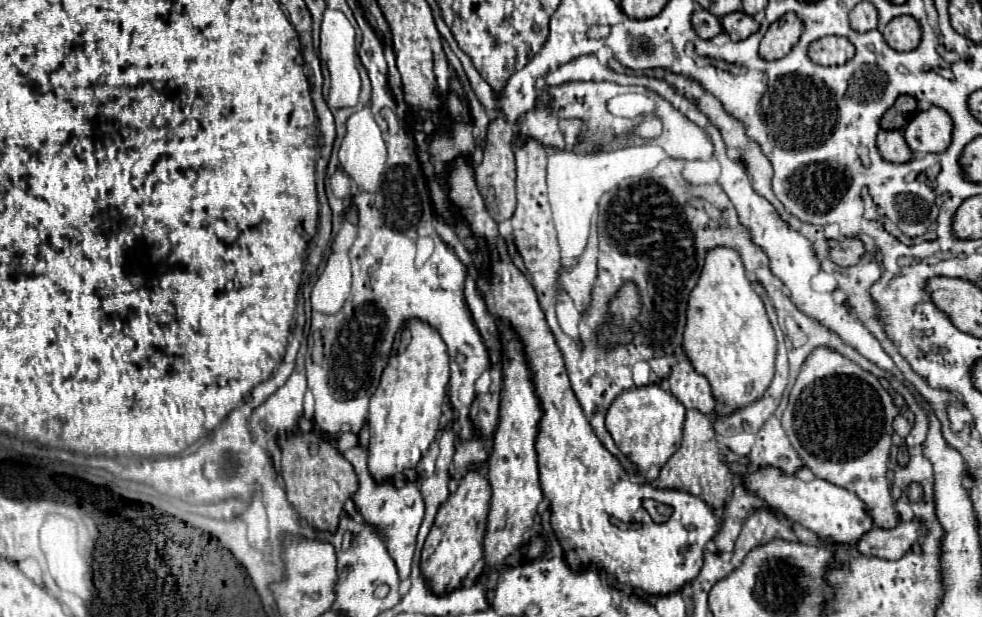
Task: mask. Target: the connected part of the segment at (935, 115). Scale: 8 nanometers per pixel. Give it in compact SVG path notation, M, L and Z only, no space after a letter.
M931 107L929 111L919 111L903 129L903 137L913 153L941 153L951 141L953 121L939 109Z

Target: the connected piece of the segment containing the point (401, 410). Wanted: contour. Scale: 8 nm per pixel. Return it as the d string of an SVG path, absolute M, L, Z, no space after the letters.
M409 321L397 333L393 353L369 405L369 473L377 483L391 483L397 473L415 469L437 439L441 405L449 385L449 355L439 333L423 321Z

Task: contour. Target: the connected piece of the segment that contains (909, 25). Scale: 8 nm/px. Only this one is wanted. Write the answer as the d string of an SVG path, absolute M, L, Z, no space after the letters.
M901 15L887 23L883 39L887 39L887 45L895 51L913 51L921 41L921 27L913 17Z

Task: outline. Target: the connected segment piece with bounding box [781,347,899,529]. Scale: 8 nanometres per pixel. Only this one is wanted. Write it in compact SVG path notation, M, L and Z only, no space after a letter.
M819 347L803 363L781 419L793 449L815 477L855 493L867 505L873 525L879 529L893 529L899 523L887 481L891 423L897 413L891 395L875 375L839 353Z

